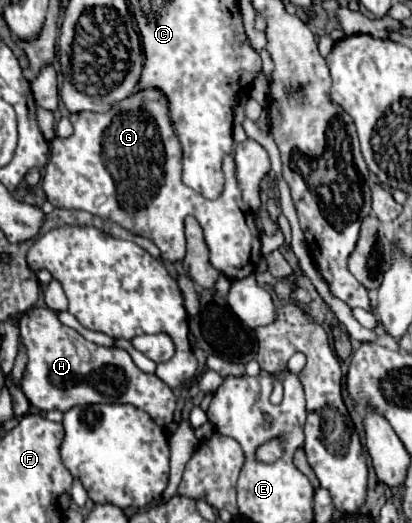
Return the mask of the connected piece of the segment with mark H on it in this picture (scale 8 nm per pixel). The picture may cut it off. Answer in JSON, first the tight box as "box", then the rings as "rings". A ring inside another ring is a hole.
{"box":[19,307,176,427],"rings":[[[35,307],[32,315],[19,322],[20,341],[26,347],[28,363],[22,377],[22,391],[40,411],[68,411],[74,405],[90,403],[130,403],[150,415],[158,427],[166,427],[174,419],[176,395],[158,379],[140,371],[126,349],[102,347],[86,341],[78,331],[62,325],[56,311]]]}

